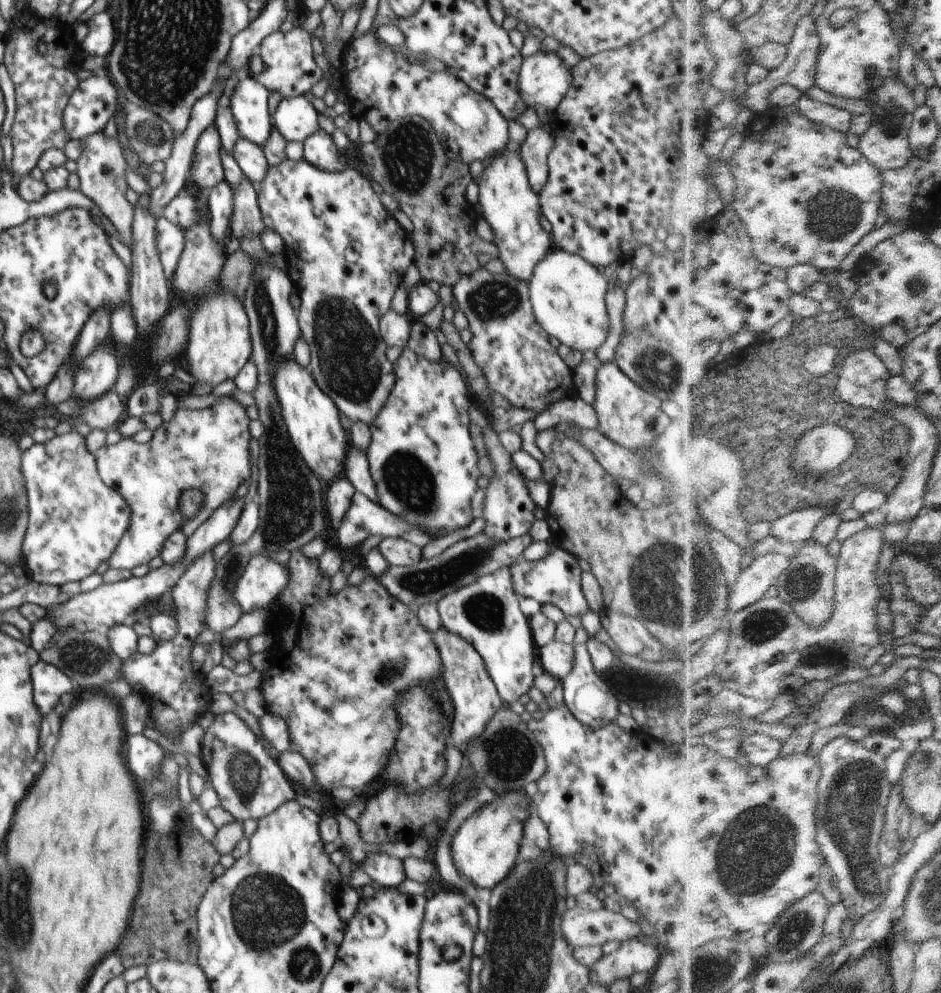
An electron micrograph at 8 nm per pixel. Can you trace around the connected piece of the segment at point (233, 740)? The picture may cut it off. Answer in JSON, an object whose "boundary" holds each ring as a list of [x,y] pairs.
{"boundary":[[[224,712],[215,716],[213,724],[204,734],[200,750],[202,750],[202,764],[204,764],[210,780],[212,780],[212,785],[218,794],[218,798],[220,798],[221,807],[228,814],[232,814],[232,818],[236,820],[242,820],[242,822],[246,819],[260,820],[260,818],[269,816],[280,804],[284,804],[288,800],[295,800],[298,796],[288,782],[277,760],[265,748],[264,742],[234,712]]]}

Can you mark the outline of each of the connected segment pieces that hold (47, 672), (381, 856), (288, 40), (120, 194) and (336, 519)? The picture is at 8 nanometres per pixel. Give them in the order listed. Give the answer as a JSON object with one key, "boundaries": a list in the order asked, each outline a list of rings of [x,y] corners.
{"boundaries":[[[[40,660],[34,664],[30,672],[34,686],[34,704],[42,712],[42,717],[52,712],[63,694],[77,694],[77,689],[70,678],[52,664]]],[[[387,853],[368,854],[360,867],[375,883],[381,887],[395,888],[407,879],[403,861]]],[[[295,27],[291,32],[272,32],[262,40],[258,54],[265,69],[258,75],[259,82],[269,91],[278,92],[282,98],[308,94],[312,86],[323,77],[323,71],[314,60],[311,34]]],[[[94,132],[94,134],[82,138],[82,142],[84,142],[84,150],[82,150],[82,156],[76,160],[76,174],[80,180],[79,190],[92,202],[96,202],[96,207],[100,209],[102,214],[112,223],[116,232],[120,234],[122,243],[130,247],[132,246],[130,226],[132,226],[134,206],[124,196],[124,192],[128,188],[126,169],[129,166],[124,160],[122,147],[118,139],[109,138],[104,132]]],[[[343,476],[338,477],[332,484],[325,487],[324,498],[327,518],[334,531],[342,526],[342,520],[352,505],[354,494],[354,486]]]]}

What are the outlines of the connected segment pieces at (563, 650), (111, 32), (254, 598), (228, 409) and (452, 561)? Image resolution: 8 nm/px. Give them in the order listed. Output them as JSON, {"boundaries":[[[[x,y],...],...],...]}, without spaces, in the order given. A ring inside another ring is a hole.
{"boundaries":[[[[548,642],[546,646],[540,646],[536,653],[543,671],[554,676],[557,681],[574,668],[574,646],[564,642]]],[[[107,11],[95,14],[84,25],[86,33],[80,38],[80,46],[87,56],[107,57],[114,47],[116,30]]],[[[264,554],[250,558],[234,590],[234,598],[243,613],[254,613],[254,610],[271,607],[272,600],[288,586],[290,570]]],[[[224,396],[218,398],[218,402],[211,408],[178,408],[172,420],[163,422],[154,431],[152,440],[146,444],[138,444],[132,438],[124,437],[118,444],[105,445],[95,455],[98,474],[106,486],[116,490],[126,500],[130,508],[130,526],[103,568],[131,571],[137,566],[148,565],[161,554],[166,540],[174,532],[183,532],[186,537],[192,536],[202,522],[206,522],[216,510],[230,502],[239,486],[251,478],[250,421],[246,408],[240,406],[240,402],[236,402],[232,396]],[[192,488],[198,488],[204,494],[204,504],[200,506],[200,512],[194,518],[184,520],[180,512],[180,496],[184,490]]],[[[482,532],[472,538],[460,540],[452,544],[447,550],[444,550],[440,556],[434,556],[430,560],[422,560],[418,564],[408,567],[389,565],[388,570],[378,576],[378,582],[385,588],[386,592],[392,598],[406,604],[410,608],[418,608],[422,604],[437,605],[438,600],[444,596],[474,584],[480,576],[492,574],[498,568],[509,568],[514,565],[516,558],[524,553],[524,550],[533,542],[530,534],[508,540],[507,542],[498,542],[488,538],[486,533]]]]}

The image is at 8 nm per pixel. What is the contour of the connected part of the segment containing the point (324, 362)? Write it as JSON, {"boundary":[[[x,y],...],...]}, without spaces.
{"boundary":[[[285,159],[277,166],[268,166],[264,182],[256,186],[256,189],[264,226],[274,230],[284,240],[285,251],[283,254],[286,257],[287,276],[301,301],[297,317],[298,326],[301,336],[308,342],[310,350],[310,364],[308,364],[307,368],[314,376],[318,388],[334,402],[334,405],[344,416],[350,418],[350,422],[364,422],[366,425],[372,424],[374,418],[378,416],[378,412],[382,410],[382,406],[386,404],[386,400],[390,396],[390,390],[394,388],[394,382],[396,382],[393,364],[386,358],[388,347],[381,339],[379,327],[382,316],[391,309],[391,301],[401,286],[402,278],[406,276],[408,268],[414,263],[415,247],[413,246],[410,233],[401,228],[392,214],[388,213],[386,208],[382,206],[380,195],[372,190],[372,184],[370,184],[368,178],[364,178],[360,172],[352,170],[349,166],[342,172],[326,172],[326,170],[316,168],[314,164],[304,160],[295,162],[294,160]]]}

